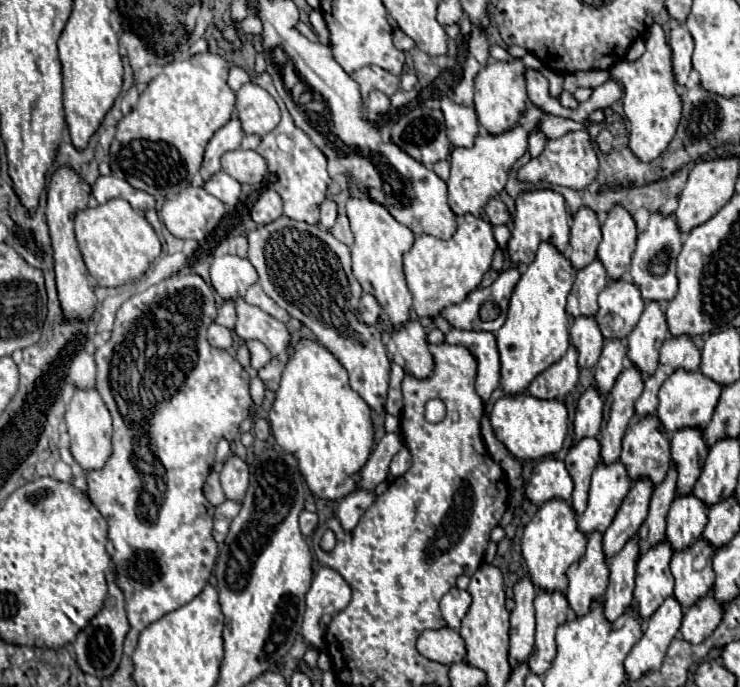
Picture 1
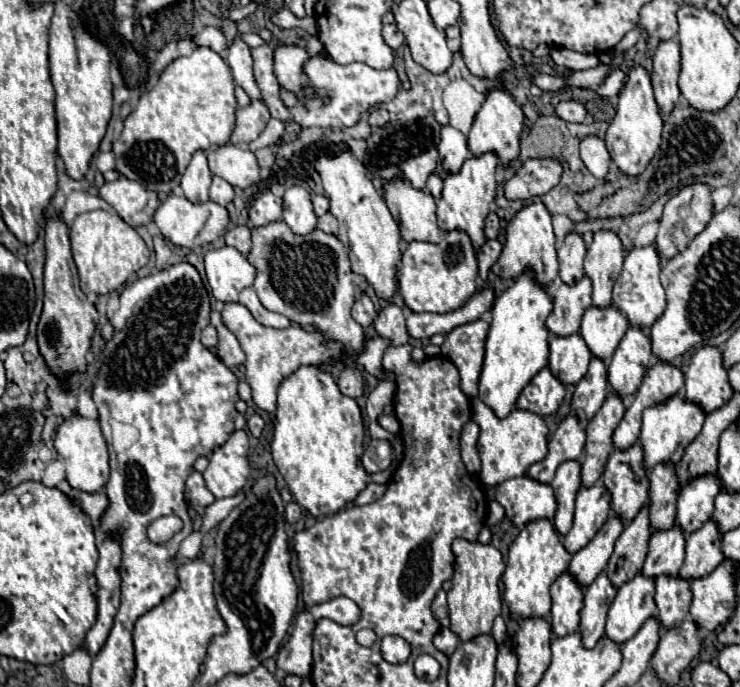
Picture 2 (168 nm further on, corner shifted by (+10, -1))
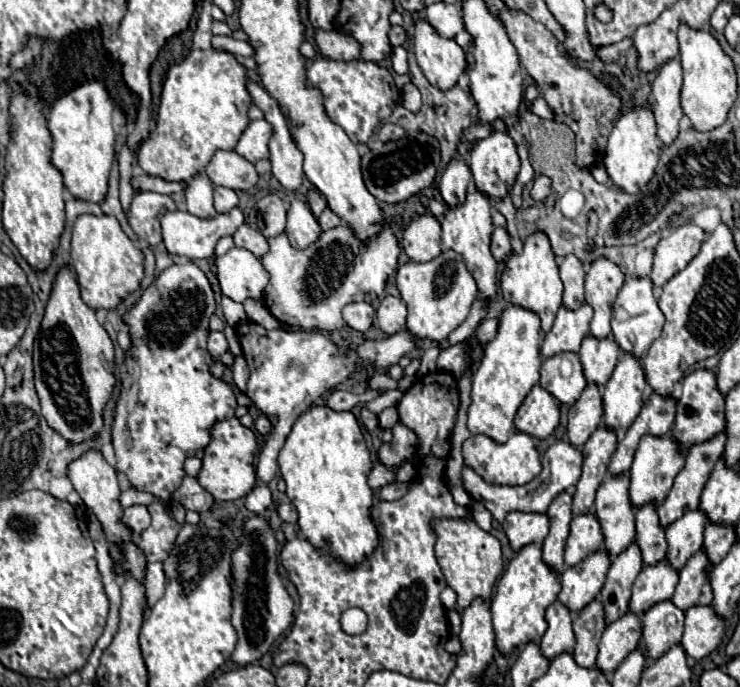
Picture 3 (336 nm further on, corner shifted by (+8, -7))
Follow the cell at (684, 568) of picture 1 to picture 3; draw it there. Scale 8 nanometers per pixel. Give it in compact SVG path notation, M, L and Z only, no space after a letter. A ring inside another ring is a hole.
M661 601L643 613L643 653L645 657L657 659L673 645L681 641L685 613L671 601Z

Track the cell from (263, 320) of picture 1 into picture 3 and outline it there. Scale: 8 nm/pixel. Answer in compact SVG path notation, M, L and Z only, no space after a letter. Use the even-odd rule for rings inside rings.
M243 321L237 325L237 333L250 372L247 395L257 409L261 409L267 417L273 415L277 419L277 425L271 431L257 463L257 477L265 483L277 475L277 455L287 439L287 433L291 431L291 425L321 393L345 381L353 371L357 371L359 365L365 365L367 361L373 363L375 369L387 369L415 347L415 337L409 331L395 333L383 341L365 341L357 349L347 349L347 353L345 349L335 349L335 343L329 337L315 331L267 331L253 321Z

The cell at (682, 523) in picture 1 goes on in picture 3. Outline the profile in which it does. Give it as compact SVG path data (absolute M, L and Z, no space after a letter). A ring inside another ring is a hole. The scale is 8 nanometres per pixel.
M659 561L653 567L643 567L633 583L629 609L635 609L635 613L645 613L647 609L651 609L651 605L671 599L677 581L679 573L671 569L667 561Z

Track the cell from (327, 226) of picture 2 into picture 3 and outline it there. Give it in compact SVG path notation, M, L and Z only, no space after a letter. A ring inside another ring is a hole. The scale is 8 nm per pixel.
M327 207L319 217L317 217L317 221L319 221L319 225L321 225L321 229L323 231L327 231L327 229L333 229L333 227L337 227L337 225L341 225L343 221L341 221L341 217L335 217L335 213L331 213L331 209Z

